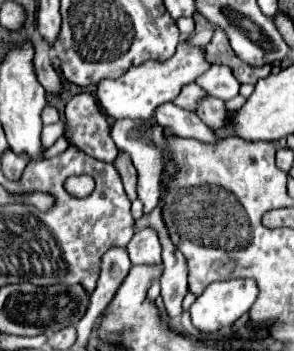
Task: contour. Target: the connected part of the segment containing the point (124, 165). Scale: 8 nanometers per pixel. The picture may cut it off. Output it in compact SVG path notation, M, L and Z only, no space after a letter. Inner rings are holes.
M122 152L120 162L114 162L114 166L116 166L116 170L118 170L118 174L120 174L122 182L124 182L126 194L128 194L132 200L136 200L136 196L138 196L138 194L136 194L136 182L138 182L138 176L136 176L136 168L132 166L130 156L128 156L126 152Z

